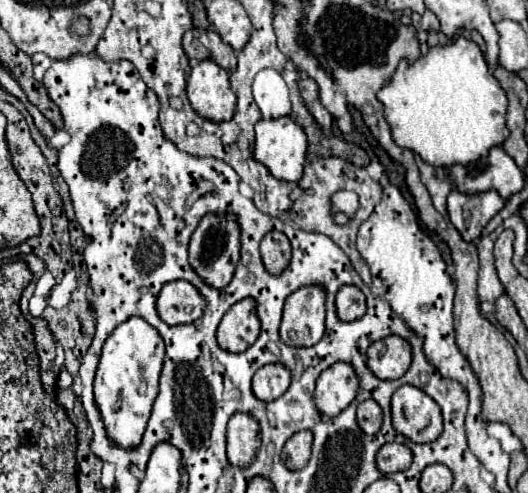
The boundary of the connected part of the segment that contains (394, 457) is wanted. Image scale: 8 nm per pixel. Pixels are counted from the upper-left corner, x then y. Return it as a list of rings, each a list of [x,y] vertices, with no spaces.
[[[395,442],[381,446],[381,450],[377,452],[377,466],[385,474],[407,470],[411,466],[411,460],[413,460],[413,452],[407,446]]]

